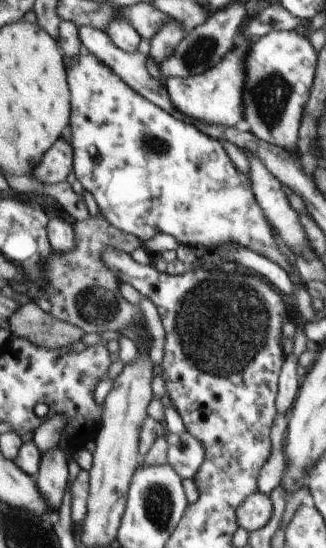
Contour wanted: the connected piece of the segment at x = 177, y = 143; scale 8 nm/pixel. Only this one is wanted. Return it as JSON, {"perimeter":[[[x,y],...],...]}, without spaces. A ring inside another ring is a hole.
{"perimeter":[[[85,51],[71,59],[68,69],[68,80],[72,91],[72,118],[70,121],[71,132],[73,133],[72,146],[76,155],[74,159],[74,173],[84,189],[92,194],[99,207],[99,211],[103,212],[105,217],[118,230],[136,235],[137,239],[141,239],[142,242],[151,239],[155,233],[167,233],[174,237],[178,243],[188,246],[202,245],[206,250],[215,249],[215,247],[227,242],[235,242],[241,248],[266,257],[288,273],[289,263],[285,256],[281,255],[279,250],[277,250],[277,246],[275,246],[273,235],[266,222],[267,217],[261,211],[260,204],[256,202],[256,198],[252,194],[252,186],[248,177],[233,165],[219,140],[216,140],[213,136],[205,135],[204,132],[201,132],[193,124],[183,121],[181,118],[176,118],[168,112],[164,112],[161,108],[155,107],[155,104],[146,100],[144,96],[137,95],[137,92],[133,91],[133,88],[130,88],[117,75],[116,71],[113,71],[113,68],[110,68],[108,64],[89,51]]]}

